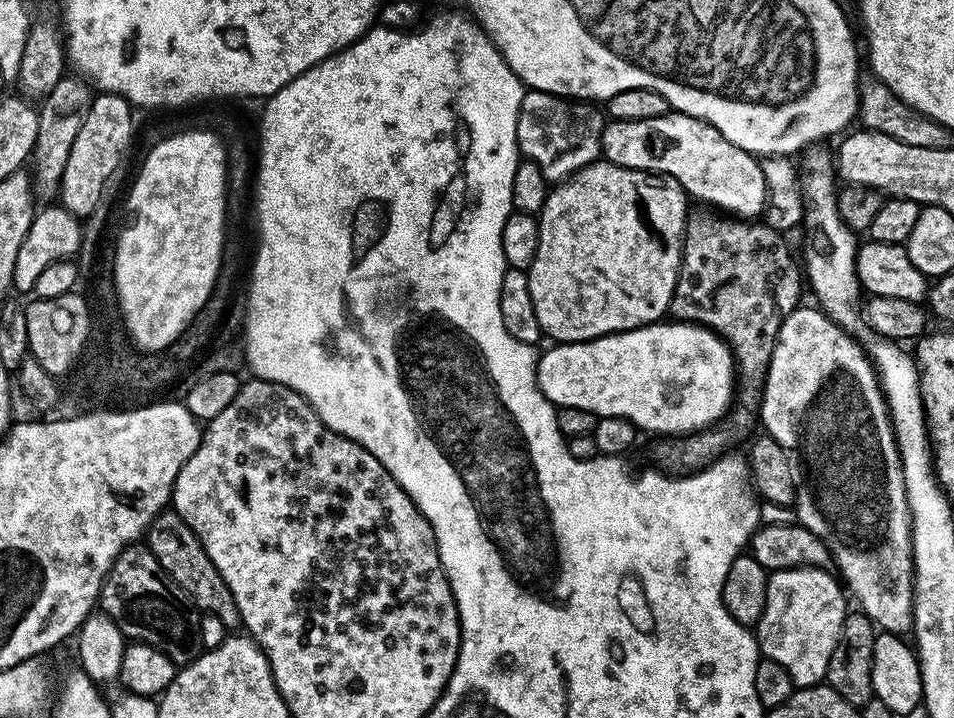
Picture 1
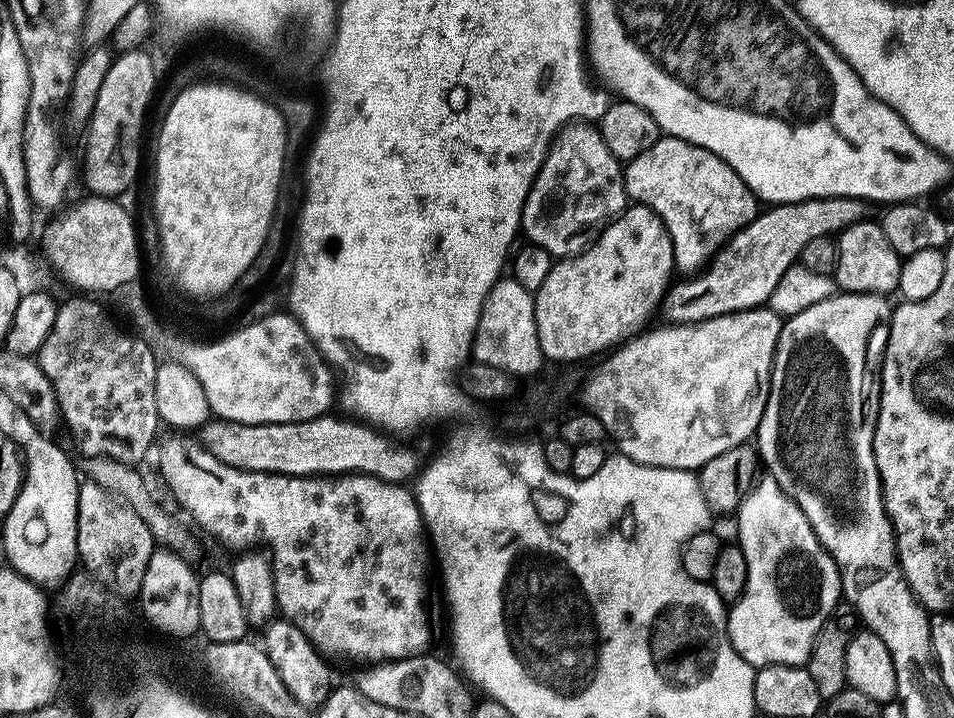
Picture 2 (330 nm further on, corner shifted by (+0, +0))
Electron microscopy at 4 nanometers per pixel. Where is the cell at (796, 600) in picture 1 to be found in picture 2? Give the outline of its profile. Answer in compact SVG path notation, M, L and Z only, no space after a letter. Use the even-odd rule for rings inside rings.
M761 479L741 502L739 516L738 543L746 554L748 581L744 595L731 605L728 613L730 642L738 655L756 670L765 668L767 664L807 665L816 635L833 615L832 607L835 606L836 599L841 599L840 571L830 554L818 542L810 522L796 503L785 495L776 480Z

